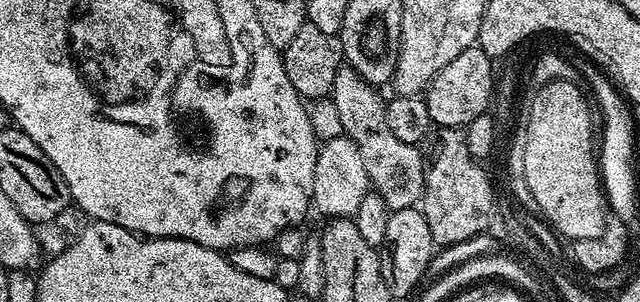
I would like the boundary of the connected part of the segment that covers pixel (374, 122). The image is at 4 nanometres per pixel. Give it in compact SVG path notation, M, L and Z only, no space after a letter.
M341 64L334 75L330 100L338 110L344 128L343 136L358 145L365 163L369 186L382 195L389 210L411 209L424 195L424 154L410 143L402 143L386 124L386 101L380 98L381 90L370 84L358 71Z

